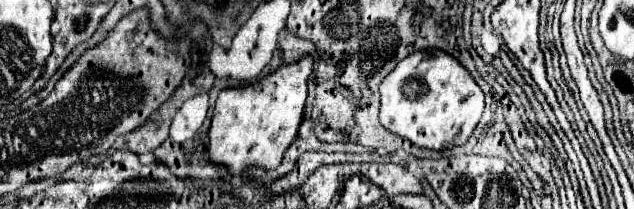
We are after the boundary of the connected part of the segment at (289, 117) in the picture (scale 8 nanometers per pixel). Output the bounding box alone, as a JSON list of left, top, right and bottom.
[208,56,314,176]

